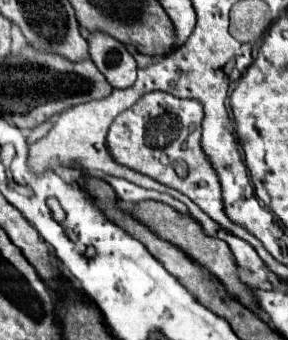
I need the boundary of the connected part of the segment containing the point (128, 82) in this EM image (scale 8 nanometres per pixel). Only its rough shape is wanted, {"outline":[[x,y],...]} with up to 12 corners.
{"outline":[[94,32],[90,58],[112,88],[130,88],[136,60],[118,40]]}

